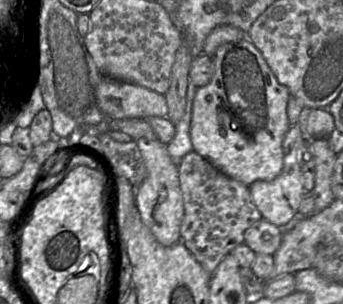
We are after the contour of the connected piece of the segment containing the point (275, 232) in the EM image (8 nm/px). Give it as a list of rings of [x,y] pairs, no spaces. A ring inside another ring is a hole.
[[[261,218],[244,232],[244,243],[256,254],[274,255],[281,245],[283,229]]]

